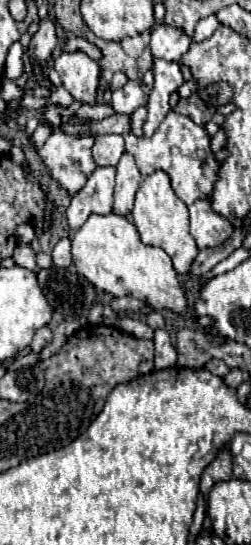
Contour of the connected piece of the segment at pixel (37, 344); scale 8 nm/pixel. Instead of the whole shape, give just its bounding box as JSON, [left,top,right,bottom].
[31,327,51,353]

